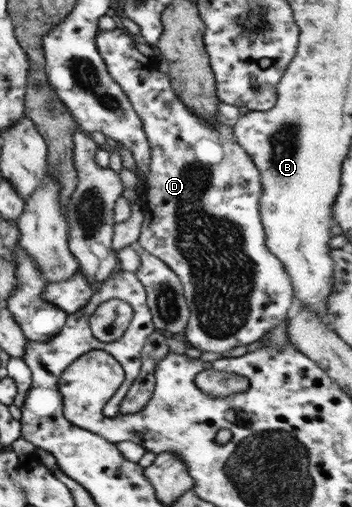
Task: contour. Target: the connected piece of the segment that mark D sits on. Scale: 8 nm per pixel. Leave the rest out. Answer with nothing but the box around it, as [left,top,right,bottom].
[95,27,294,354]

